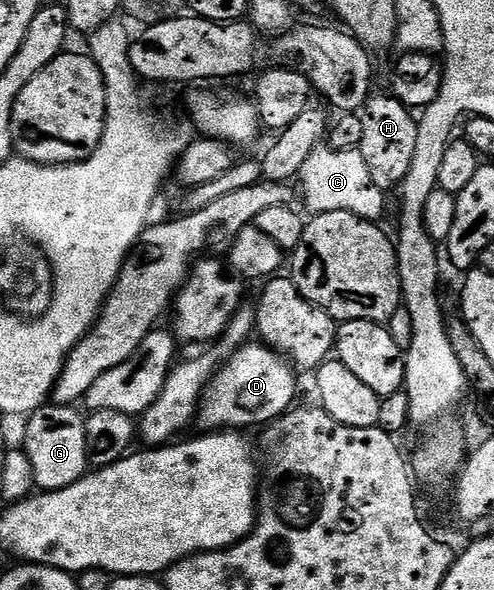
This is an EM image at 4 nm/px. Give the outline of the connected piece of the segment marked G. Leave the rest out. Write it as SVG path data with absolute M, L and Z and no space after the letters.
M43 405L29 416L24 450L32 461L34 486L43 492L59 491L87 474L86 424L70 405Z

